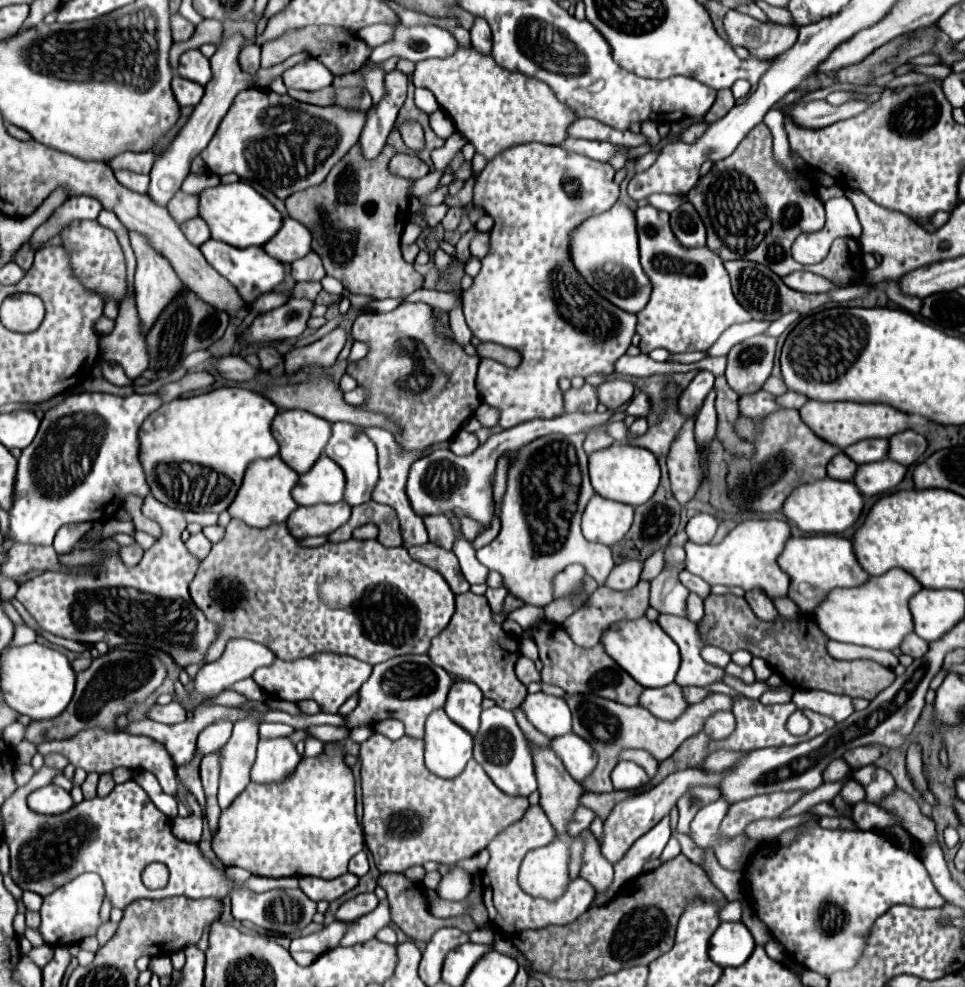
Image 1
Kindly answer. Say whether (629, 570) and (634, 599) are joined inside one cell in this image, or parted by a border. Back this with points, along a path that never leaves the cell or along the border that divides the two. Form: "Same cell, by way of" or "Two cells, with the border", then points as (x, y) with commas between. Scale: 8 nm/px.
Two cells, with the border (605, 586), (616, 591), (629, 591), (630, 589), (633, 589), (641, 581)

